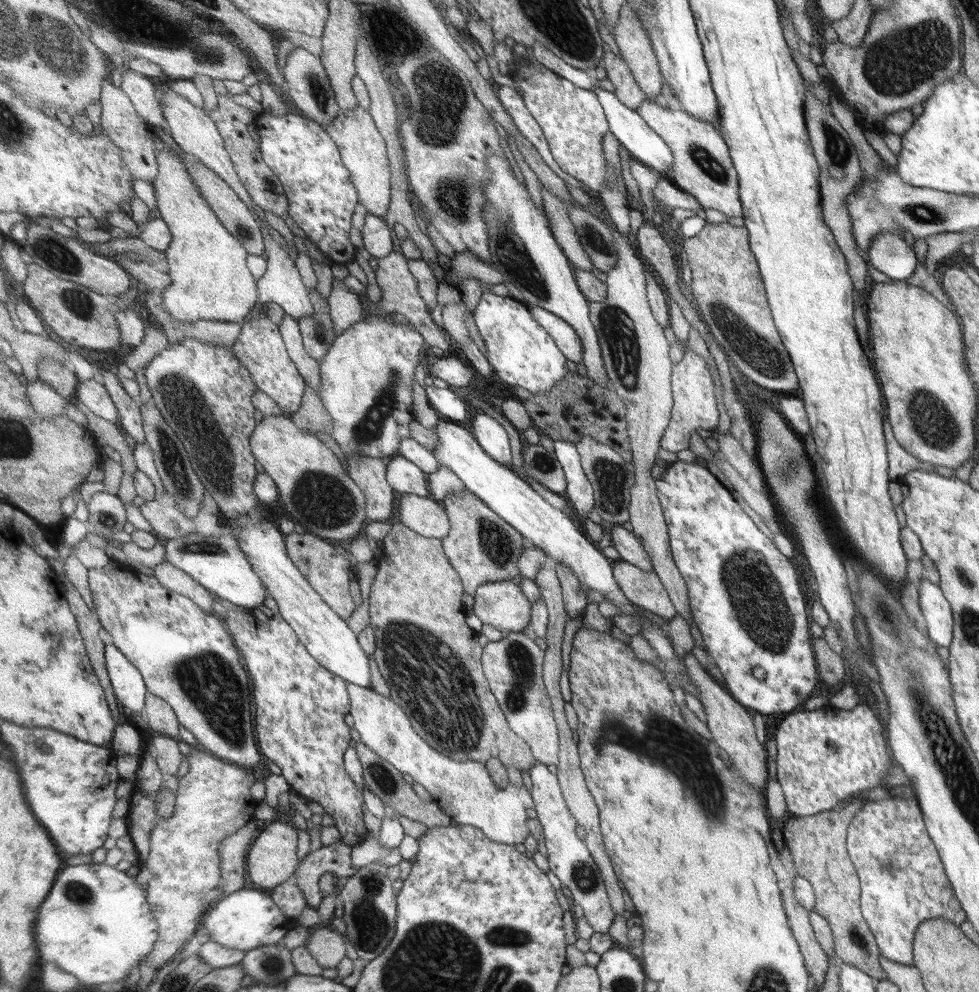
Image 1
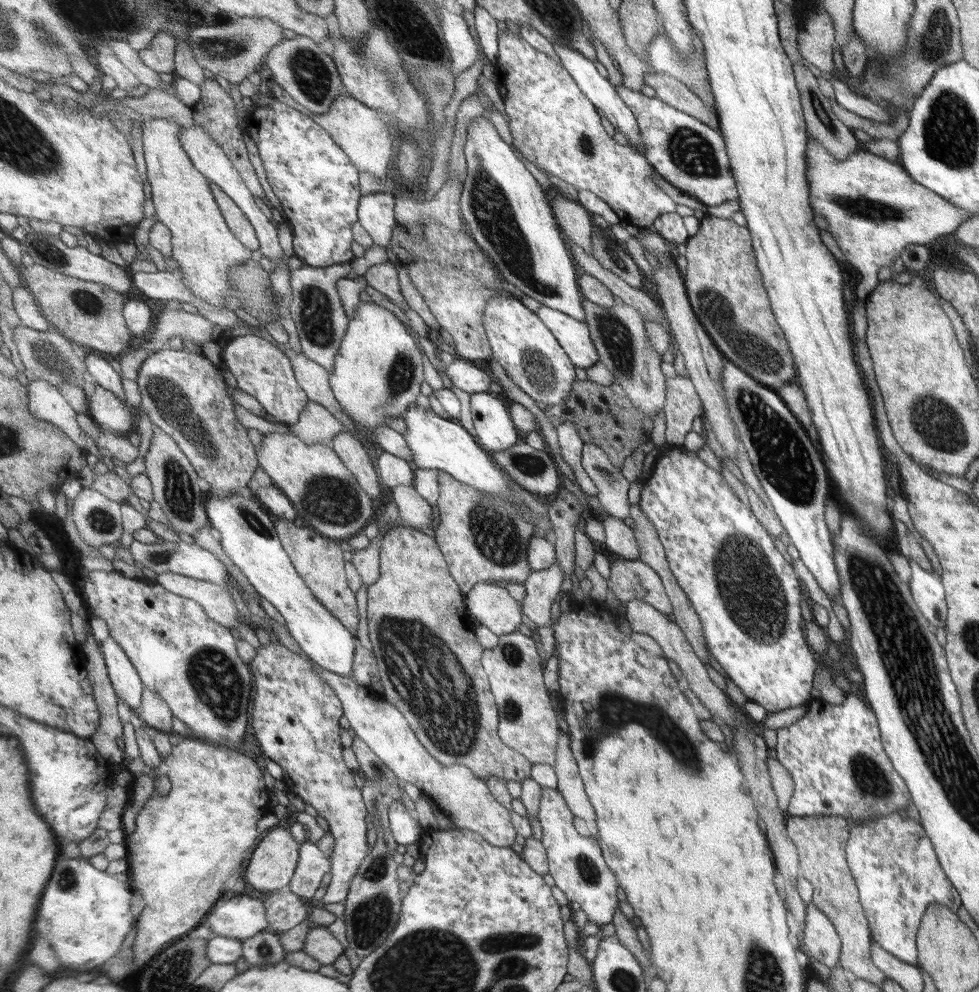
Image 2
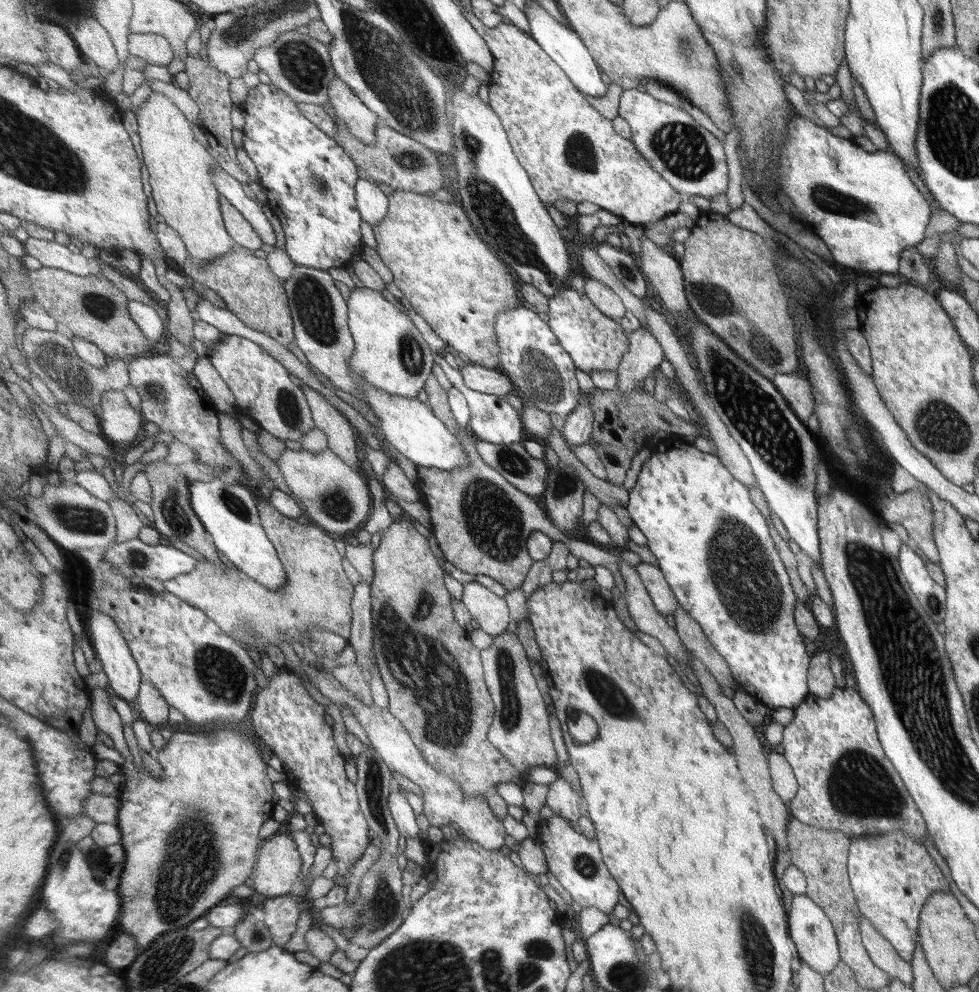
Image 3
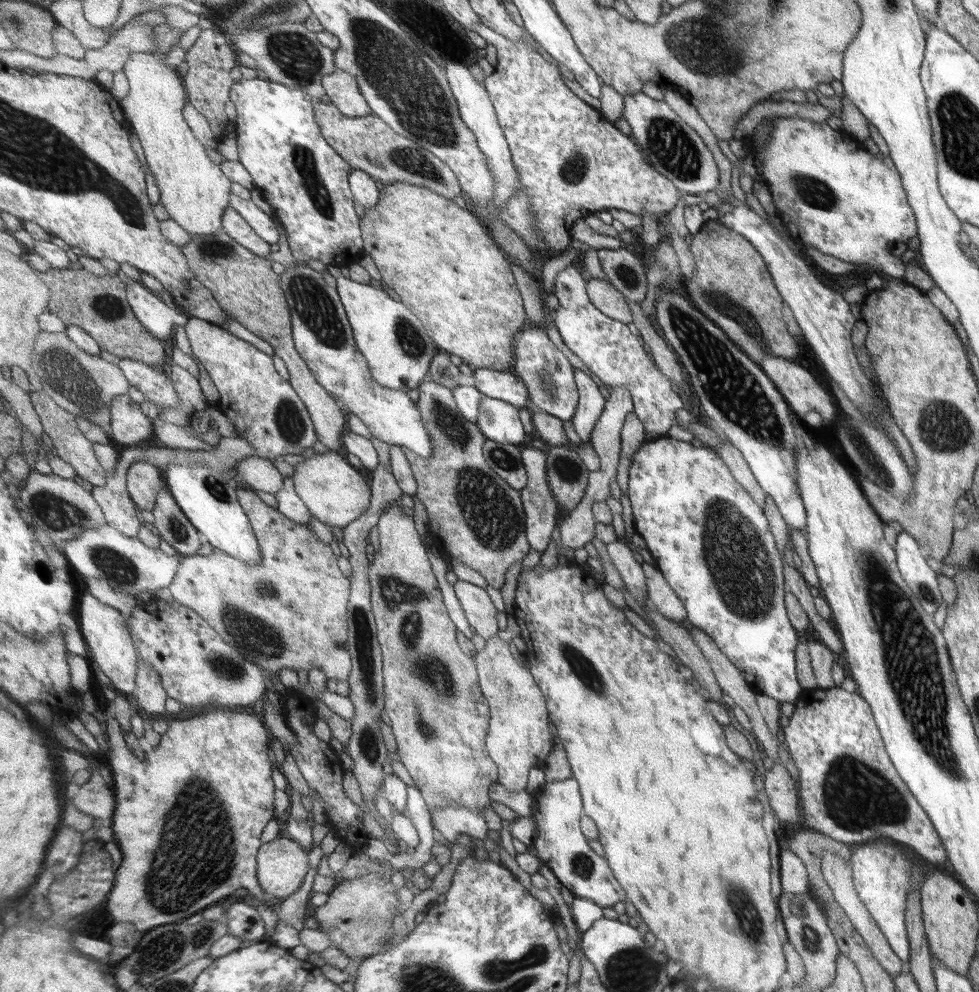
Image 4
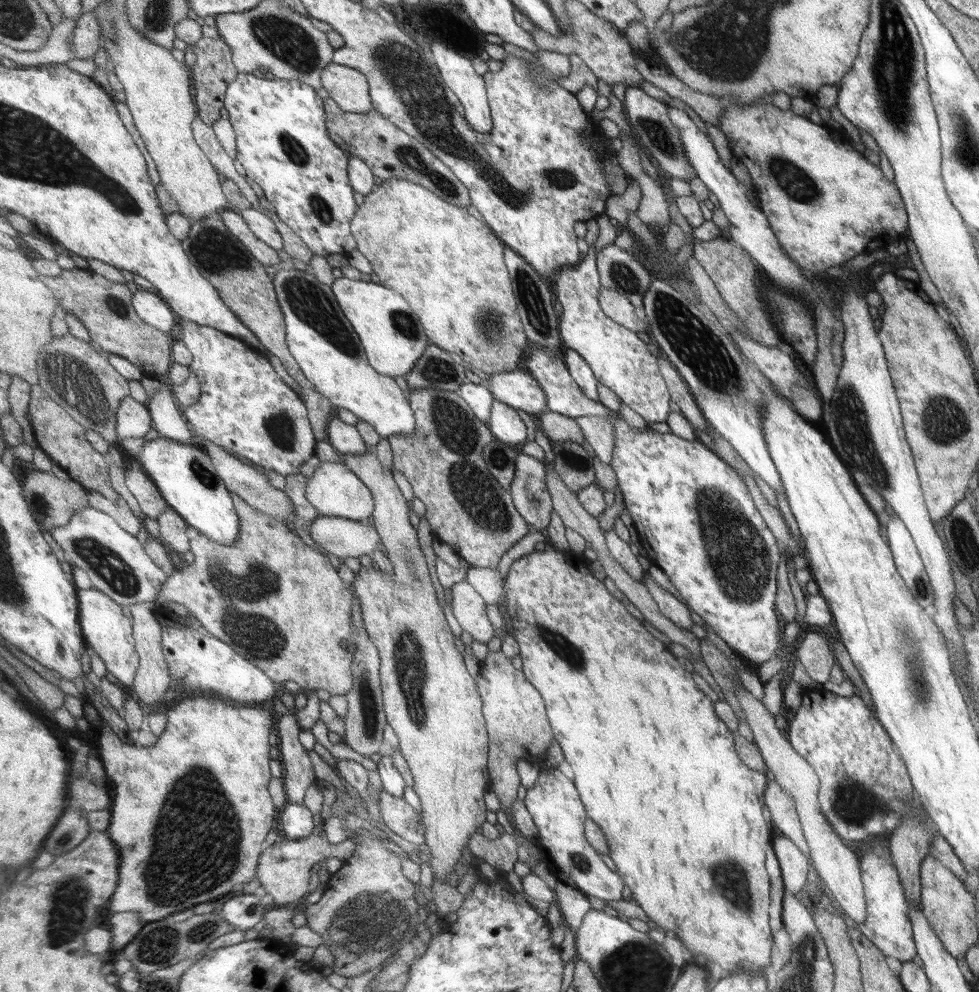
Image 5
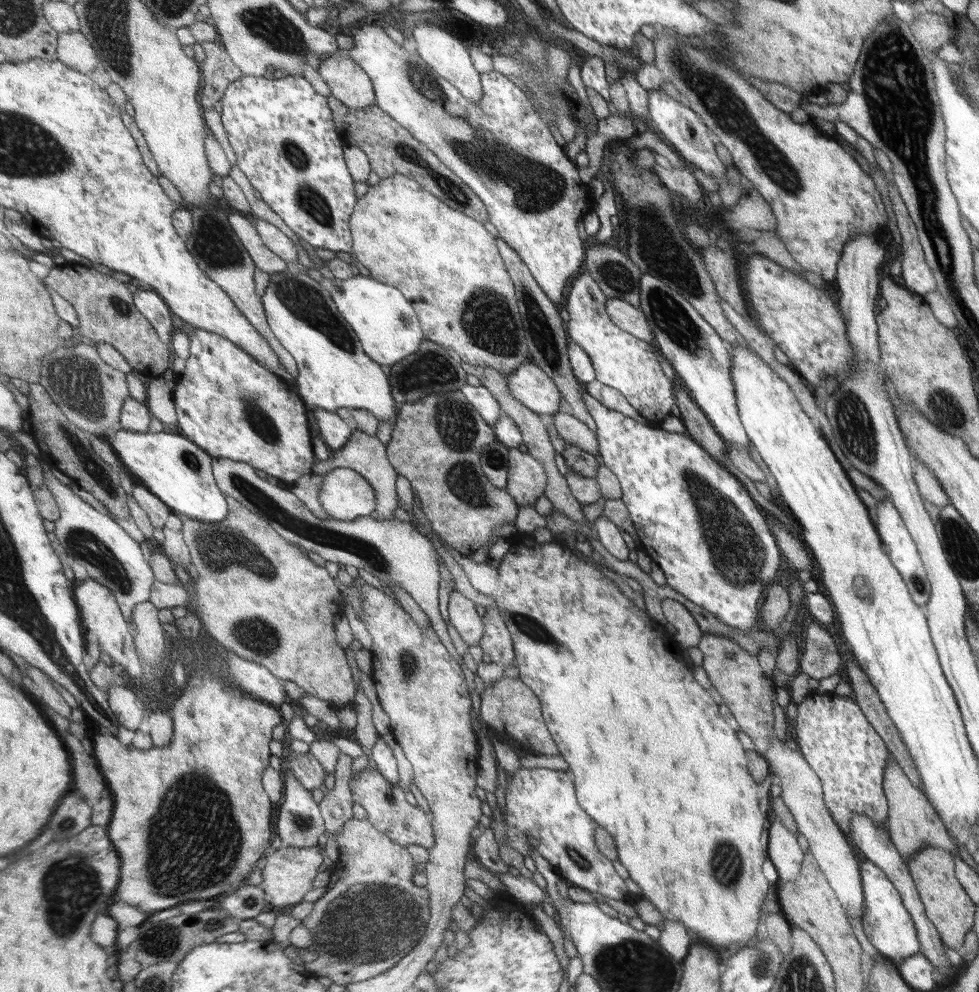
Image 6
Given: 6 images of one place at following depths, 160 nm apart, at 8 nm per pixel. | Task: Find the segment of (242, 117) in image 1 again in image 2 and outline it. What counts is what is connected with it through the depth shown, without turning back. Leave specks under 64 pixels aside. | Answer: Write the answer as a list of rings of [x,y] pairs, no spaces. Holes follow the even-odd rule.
[[[205,79],[200,88],[203,98],[194,108],[197,115],[195,117],[196,124],[201,125],[209,135],[213,136],[213,139],[225,151],[225,155],[233,162],[239,175],[245,179],[254,196],[260,199],[265,198],[265,190],[263,190],[263,186],[261,186],[261,182],[255,174],[251,160],[249,160],[249,152],[247,152],[247,146],[245,146],[245,138],[243,138],[244,132],[239,128],[237,114],[235,114],[235,102],[233,102],[231,94],[223,86],[219,86],[219,82],[216,82],[215,79]]]

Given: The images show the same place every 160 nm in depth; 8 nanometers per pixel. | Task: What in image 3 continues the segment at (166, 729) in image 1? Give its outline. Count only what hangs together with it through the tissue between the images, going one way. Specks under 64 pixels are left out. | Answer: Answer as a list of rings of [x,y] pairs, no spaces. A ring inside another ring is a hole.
[[[142,679],[140,693],[137,697],[141,718],[152,726],[158,727],[165,726],[165,723],[170,722],[170,704],[150,680]]]

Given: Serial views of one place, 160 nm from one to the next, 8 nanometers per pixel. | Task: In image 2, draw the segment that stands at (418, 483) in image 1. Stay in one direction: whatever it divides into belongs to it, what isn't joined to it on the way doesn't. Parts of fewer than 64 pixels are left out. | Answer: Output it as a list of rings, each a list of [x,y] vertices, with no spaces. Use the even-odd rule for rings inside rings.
[[[383,452],[376,458],[376,461],[378,475],[391,489],[399,485],[411,486],[414,484],[415,466],[413,463],[390,452]]]

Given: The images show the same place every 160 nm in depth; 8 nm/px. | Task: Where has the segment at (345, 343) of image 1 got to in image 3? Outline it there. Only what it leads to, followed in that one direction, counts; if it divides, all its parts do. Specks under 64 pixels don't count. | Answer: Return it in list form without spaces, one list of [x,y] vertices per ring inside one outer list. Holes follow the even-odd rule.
[[[355,287],[348,298],[350,309],[350,329],[356,340],[356,353],[351,359],[352,377],[362,388],[362,384],[367,381],[373,386],[387,391],[393,396],[417,398],[419,392],[426,387],[426,382],[433,375],[433,351],[431,346],[425,342],[421,336],[419,328],[415,322],[399,310],[395,304],[391,304],[381,291],[367,287]]]

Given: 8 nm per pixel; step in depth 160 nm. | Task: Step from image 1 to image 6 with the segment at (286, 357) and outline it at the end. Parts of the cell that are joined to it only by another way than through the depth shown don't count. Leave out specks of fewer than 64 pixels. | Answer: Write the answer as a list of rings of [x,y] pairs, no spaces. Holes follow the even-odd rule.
[[[196,329],[190,337],[191,354],[183,376],[177,377],[174,390],[178,426],[182,434],[205,448],[211,456],[250,464],[289,485],[302,476],[313,474],[311,470],[316,454],[309,410],[298,390],[225,336]]]

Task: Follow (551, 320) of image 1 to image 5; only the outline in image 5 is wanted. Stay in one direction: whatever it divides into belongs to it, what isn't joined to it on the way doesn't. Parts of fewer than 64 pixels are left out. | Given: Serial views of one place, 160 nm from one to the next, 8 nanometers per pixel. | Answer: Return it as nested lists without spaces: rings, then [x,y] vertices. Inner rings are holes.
[[[588,247],[579,265],[567,267],[557,274],[555,294],[563,306],[560,331],[566,349],[576,350],[590,364],[599,382],[648,422],[667,423],[672,396],[660,368],[660,358],[653,356],[639,334],[606,315],[600,303],[602,280],[598,272],[598,255]]]

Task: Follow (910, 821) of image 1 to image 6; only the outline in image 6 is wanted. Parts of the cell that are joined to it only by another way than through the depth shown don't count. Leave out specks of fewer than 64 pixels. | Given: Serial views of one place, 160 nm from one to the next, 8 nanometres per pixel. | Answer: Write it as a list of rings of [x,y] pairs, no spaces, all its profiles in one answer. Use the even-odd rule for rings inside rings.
[[[871,861],[861,862],[859,872],[865,904],[865,912],[862,912],[860,921],[864,934],[873,948],[887,959],[893,958],[893,956],[901,956],[901,958],[907,959],[918,954],[920,944],[917,929],[890,879],[878,865],[871,864]]]

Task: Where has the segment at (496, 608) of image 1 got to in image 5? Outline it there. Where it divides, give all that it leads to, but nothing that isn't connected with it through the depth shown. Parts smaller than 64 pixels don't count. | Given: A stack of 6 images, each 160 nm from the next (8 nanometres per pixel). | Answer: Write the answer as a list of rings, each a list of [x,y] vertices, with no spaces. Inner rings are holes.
[[[468,581],[459,582],[452,591],[452,612],[462,631],[479,643],[491,642],[495,637],[496,628],[487,618],[487,602]]]

